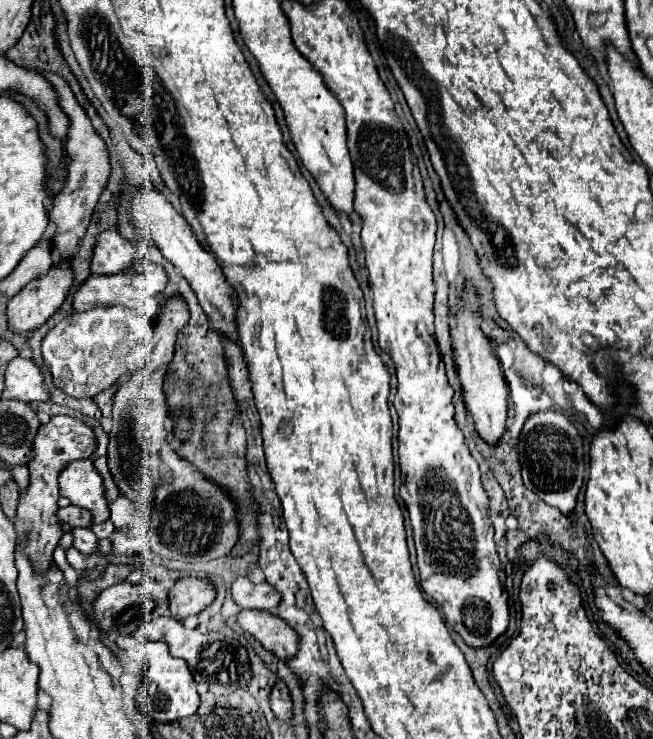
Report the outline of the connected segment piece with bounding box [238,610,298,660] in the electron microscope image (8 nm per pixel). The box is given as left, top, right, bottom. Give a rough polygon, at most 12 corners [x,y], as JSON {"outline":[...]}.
{"outline":[[242,610],[238,622],[278,658],[298,652],[298,634],[278,614]]}

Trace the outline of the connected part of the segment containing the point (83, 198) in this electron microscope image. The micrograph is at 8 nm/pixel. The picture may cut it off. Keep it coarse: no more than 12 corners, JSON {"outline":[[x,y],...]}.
{"outline":[[38,70],[70,120],[68,182],[54,198],[54,248],[74,256],[110,160],[68,82]]}

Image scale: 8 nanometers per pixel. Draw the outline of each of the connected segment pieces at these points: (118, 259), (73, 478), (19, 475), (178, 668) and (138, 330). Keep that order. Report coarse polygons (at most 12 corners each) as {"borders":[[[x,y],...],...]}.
{"borders":[[[116,228],[98,236],[92,274],[124,272],[136,248]],[[90,458],[64,466],[60,494],[108,520],[106,488]],[[24,464],[12,468],[12,476],[20,490],[28,486],[28,468]],[[148,642],[140,710],[156,722],[196,714],[188,664]],[[74,312],[42,342],[54,384],[92,398],[144,366],[154,318]]]}

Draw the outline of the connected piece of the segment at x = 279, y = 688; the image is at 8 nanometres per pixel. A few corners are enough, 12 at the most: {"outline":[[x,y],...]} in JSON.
{"outline":[[282,680],[270,694],[276,718],[292,720],[292,698]]}

